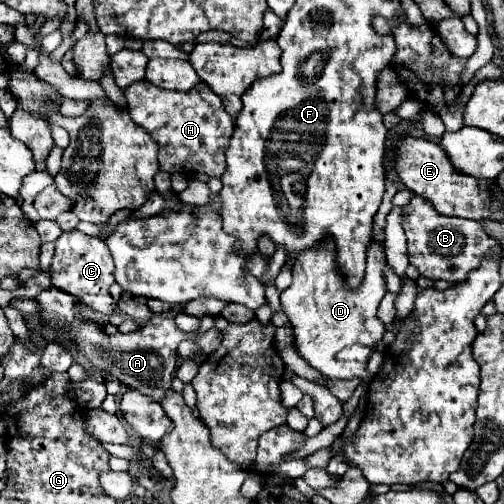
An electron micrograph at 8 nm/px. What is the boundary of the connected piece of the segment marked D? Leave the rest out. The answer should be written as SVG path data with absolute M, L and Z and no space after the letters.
M332 240L300 254L300 262L292 270L292 286L280 294L282 308L294 328L294 344L300 358L326 378L368 378L368 358L382 340L386 326L376 318L380 300L386 294L384 284L386 256L378 242L370 242L366 276L360 290L346 290L344 276L336 272L336 252Z

